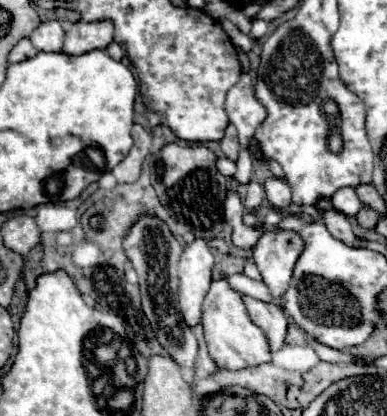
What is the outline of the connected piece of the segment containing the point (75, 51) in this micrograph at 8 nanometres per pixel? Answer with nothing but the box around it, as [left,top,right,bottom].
[64,20,114,56]

